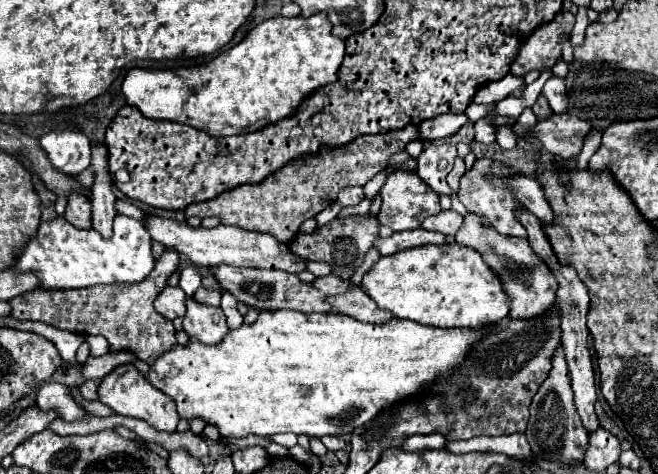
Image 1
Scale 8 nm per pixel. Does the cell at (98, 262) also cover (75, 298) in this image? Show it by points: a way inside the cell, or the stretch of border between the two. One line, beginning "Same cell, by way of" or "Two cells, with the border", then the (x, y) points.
Two cells, with the border (39, 288), (49, 290), (68, 290), (83, 289), (86, 287), (94, 287), (94, 285), (112, 283), (123, 283), (125, 285)

